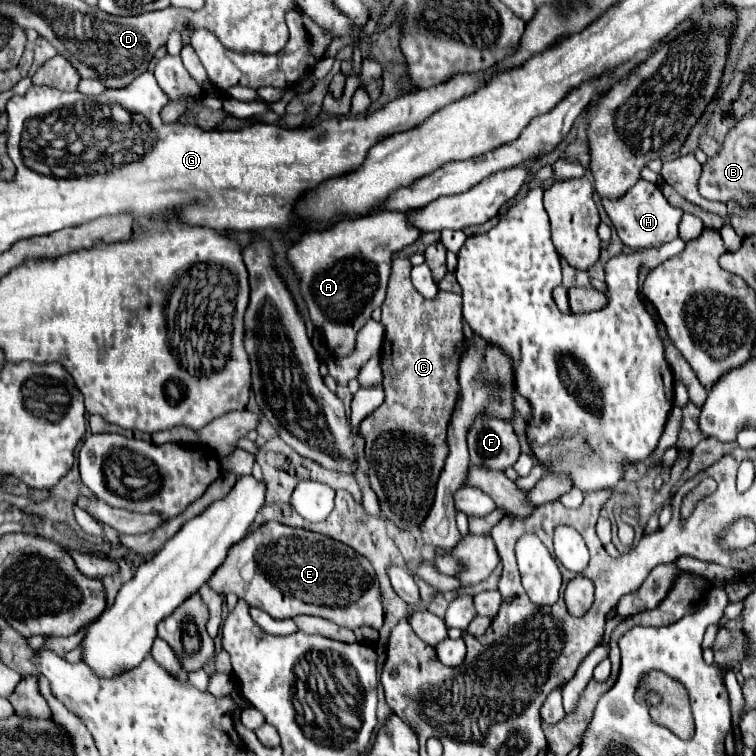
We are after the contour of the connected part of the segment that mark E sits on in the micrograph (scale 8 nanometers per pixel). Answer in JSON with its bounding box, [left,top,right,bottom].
[208,522,384,630]

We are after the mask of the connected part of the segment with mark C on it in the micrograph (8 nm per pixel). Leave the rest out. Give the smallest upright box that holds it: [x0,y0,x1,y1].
[360,258,464,530]

